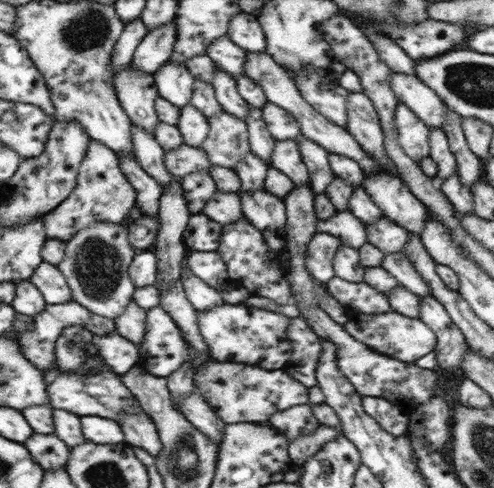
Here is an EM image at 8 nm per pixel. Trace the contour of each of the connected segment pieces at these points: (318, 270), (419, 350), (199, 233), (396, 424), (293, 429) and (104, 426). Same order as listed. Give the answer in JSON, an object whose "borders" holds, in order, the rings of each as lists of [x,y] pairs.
{"borders":[[[[316,233],[310,239],[306,249],[305,265],[310,275],[322,284],[336,277],[332,260],[342,242],[328,233]]],[[[394,310],[378,314],[360,314],[343,325],[344,330],[356,340],[363,342],[380,354],[399,361],[414,363],[422,356],[435,350],[437,336],[434,331],[418,317],[409,317]]],[[[192,213],[183,232],[183,243],[194,251],[215,251],[220,246],[223,226],[204,213]]],[[[363,396],[362,409],[380,427],[394,436],[403,436],[409,427],[409,418],[403,410],[378,396]]],[[[310,403],[293,406],[282,412],[274,412],[274,415],[269,418],[268,424],[276,427],[289,442],[302,435],[302,432],[309,435],[319,426]]],[[[82,416],[80,423],[86,441],[96,444],[118,444],[125,440],[124,429],[114,420],[100,416]]]]}

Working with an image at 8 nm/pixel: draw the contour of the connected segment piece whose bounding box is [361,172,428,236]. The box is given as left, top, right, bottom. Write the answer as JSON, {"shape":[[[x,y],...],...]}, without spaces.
{"shape":[[[386,172],[366,176],[361,188],[368,193],[386,219],[405,228],[409,233],[421,236],[428,218],[428,208],[399,177]]]}

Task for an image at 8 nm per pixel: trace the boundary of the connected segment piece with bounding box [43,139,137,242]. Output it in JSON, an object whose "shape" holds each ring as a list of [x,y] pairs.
{"shape":[[[90,140],[86,155],[80,164],[76,187],[60,205],[44,215],[43,231],[48,239],[68,242],[78,231],[94,223],[118,224],[128,227],[133,222],[134,207],[137,206],[137,192],[134,191],[120,169],[117,154],[100,141]]]}

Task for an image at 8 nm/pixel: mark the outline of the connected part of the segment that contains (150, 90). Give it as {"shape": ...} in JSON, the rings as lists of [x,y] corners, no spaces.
{"shape":[[[128,63],[114,78],[116,93],[121,105],[134,125],[141,126],[144,132],[154,136],[160,123],[155,107],[158,91],[154,77],[135,69]]]}

